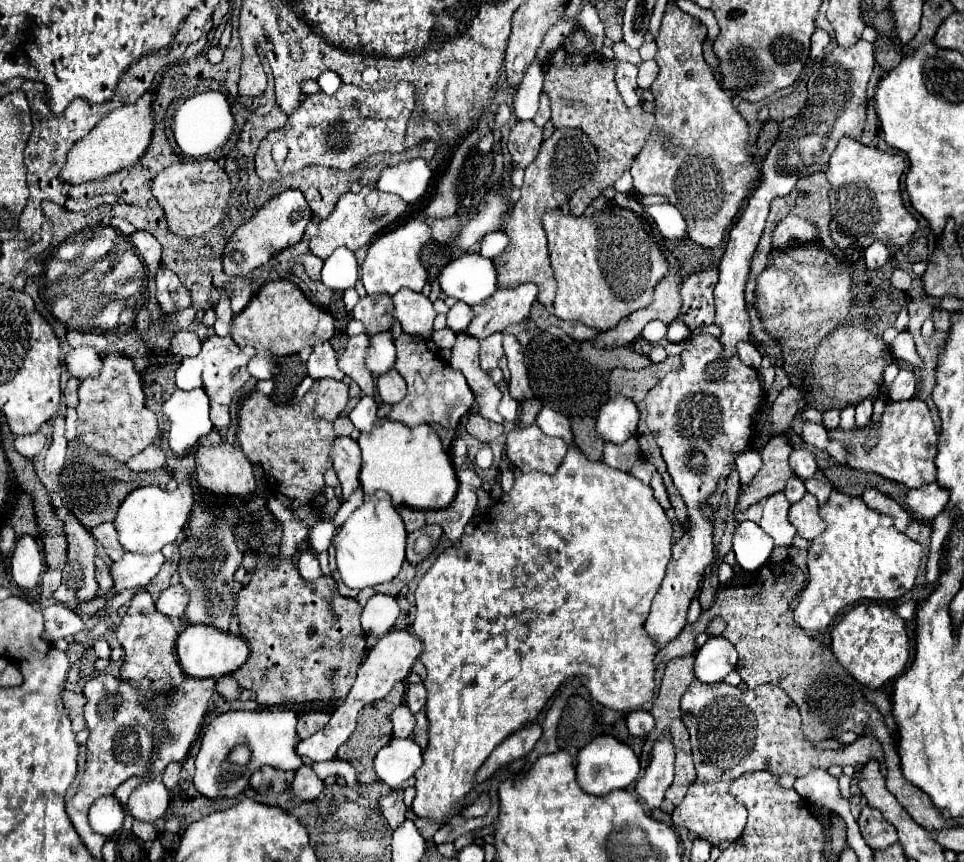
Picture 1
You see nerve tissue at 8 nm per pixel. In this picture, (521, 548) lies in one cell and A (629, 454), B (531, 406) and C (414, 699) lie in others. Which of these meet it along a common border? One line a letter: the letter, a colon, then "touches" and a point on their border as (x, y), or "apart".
A: touches (614, 467)
B: touches (538, 413)
C: touches (426, 693)

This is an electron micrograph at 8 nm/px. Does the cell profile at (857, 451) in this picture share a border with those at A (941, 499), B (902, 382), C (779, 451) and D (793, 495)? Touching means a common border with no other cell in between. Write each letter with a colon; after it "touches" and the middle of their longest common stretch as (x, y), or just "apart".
A: touches (921, 485)
B: touches (900, 400)
C: apart
D: apart

